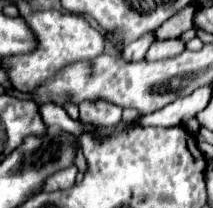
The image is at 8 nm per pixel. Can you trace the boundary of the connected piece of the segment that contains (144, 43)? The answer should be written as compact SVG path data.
M146 34L144 38L138 38L136 42L132 42L132 44L128 44L124 50L122 50L122 56L124 56L124 60L132 60L132 62L140 62L142 58L144 58L144 54L146 54L146 50L150 48L150 44L154 42L154 34Z

